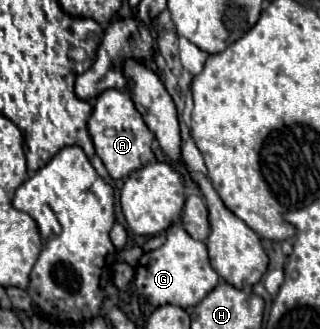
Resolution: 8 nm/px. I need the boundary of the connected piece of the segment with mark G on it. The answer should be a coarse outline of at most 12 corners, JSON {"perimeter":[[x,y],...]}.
{"perimeter":[[180,225],[140,257],[154,307],[200,303],[216,285],[206,245]]}

